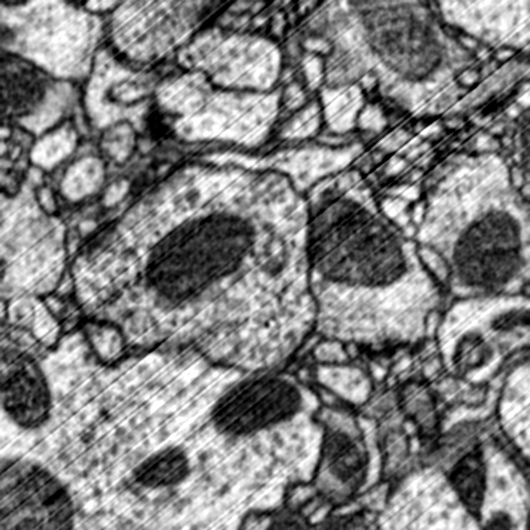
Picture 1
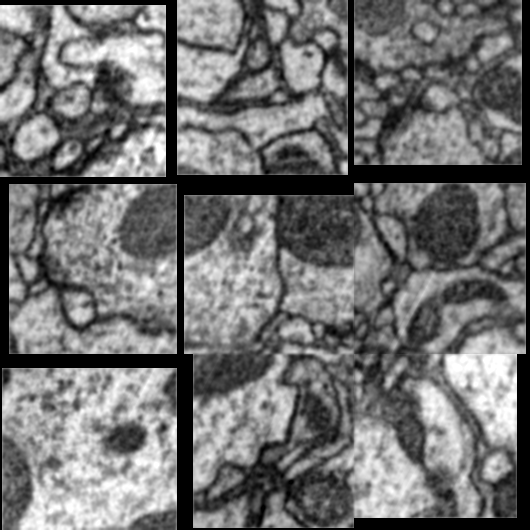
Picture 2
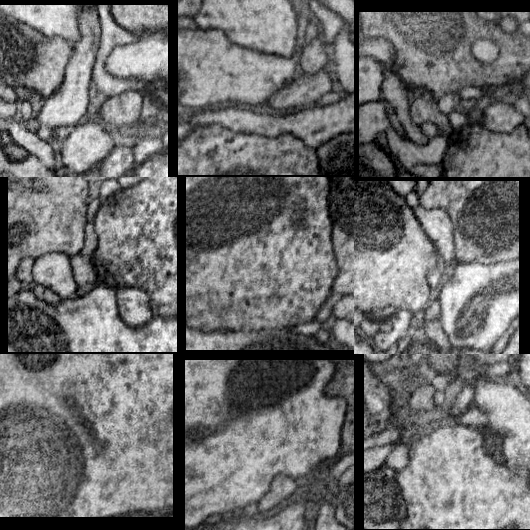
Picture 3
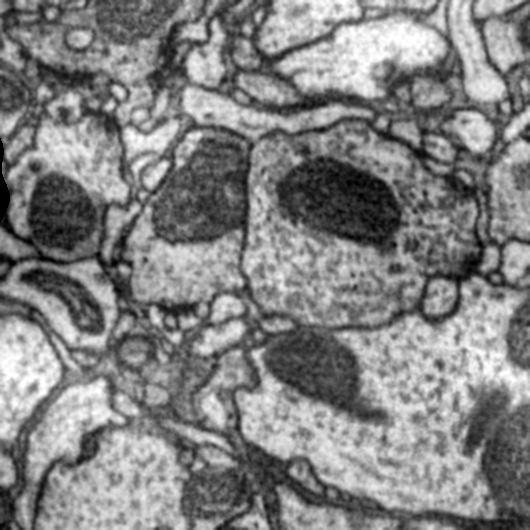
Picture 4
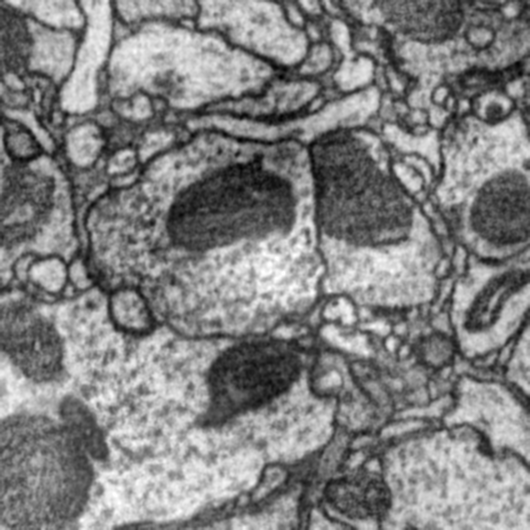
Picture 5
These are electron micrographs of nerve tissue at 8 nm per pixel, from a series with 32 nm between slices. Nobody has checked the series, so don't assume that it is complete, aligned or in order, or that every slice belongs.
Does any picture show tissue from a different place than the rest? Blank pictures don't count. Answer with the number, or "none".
none

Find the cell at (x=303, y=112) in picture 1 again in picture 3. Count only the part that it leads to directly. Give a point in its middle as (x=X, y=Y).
(x=310, y=89)

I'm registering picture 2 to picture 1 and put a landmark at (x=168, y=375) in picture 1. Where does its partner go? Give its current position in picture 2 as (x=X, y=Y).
(x=136, y=339)

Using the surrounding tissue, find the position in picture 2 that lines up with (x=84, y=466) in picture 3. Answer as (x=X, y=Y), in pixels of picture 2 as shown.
(x=31, y=486)

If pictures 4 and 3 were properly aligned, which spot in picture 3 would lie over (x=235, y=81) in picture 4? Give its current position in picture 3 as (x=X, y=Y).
(x=326, y=84)

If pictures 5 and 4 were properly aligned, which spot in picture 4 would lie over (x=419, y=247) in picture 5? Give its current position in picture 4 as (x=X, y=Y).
(x=147, y=245)

